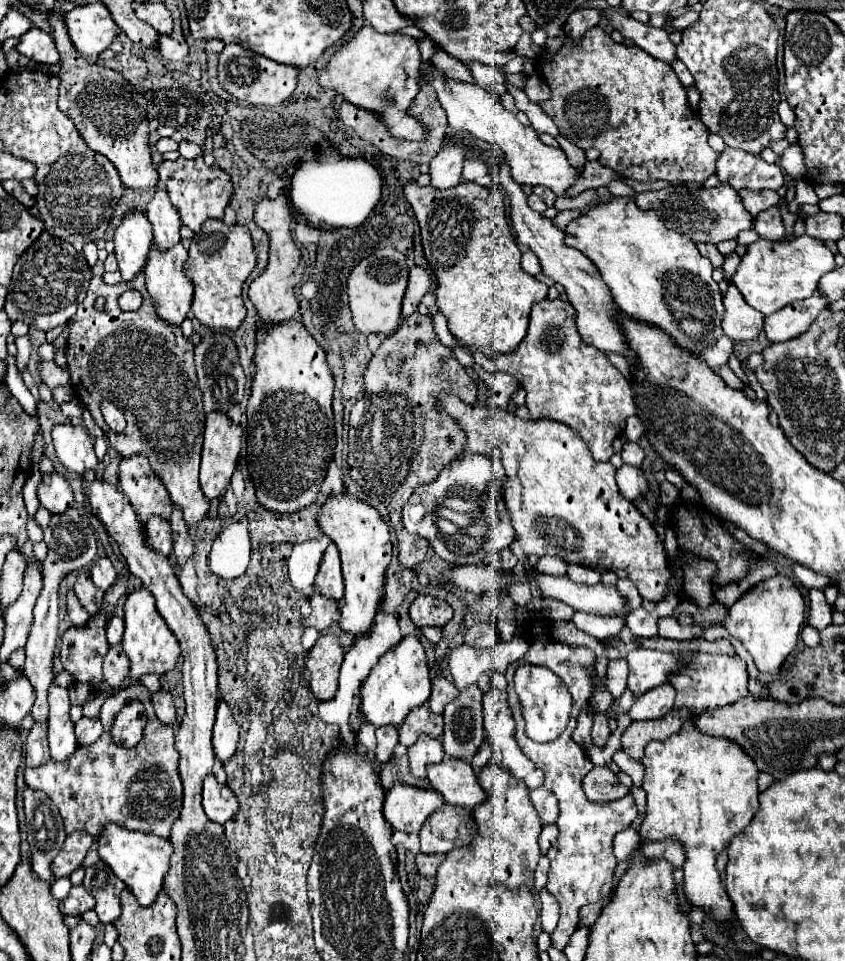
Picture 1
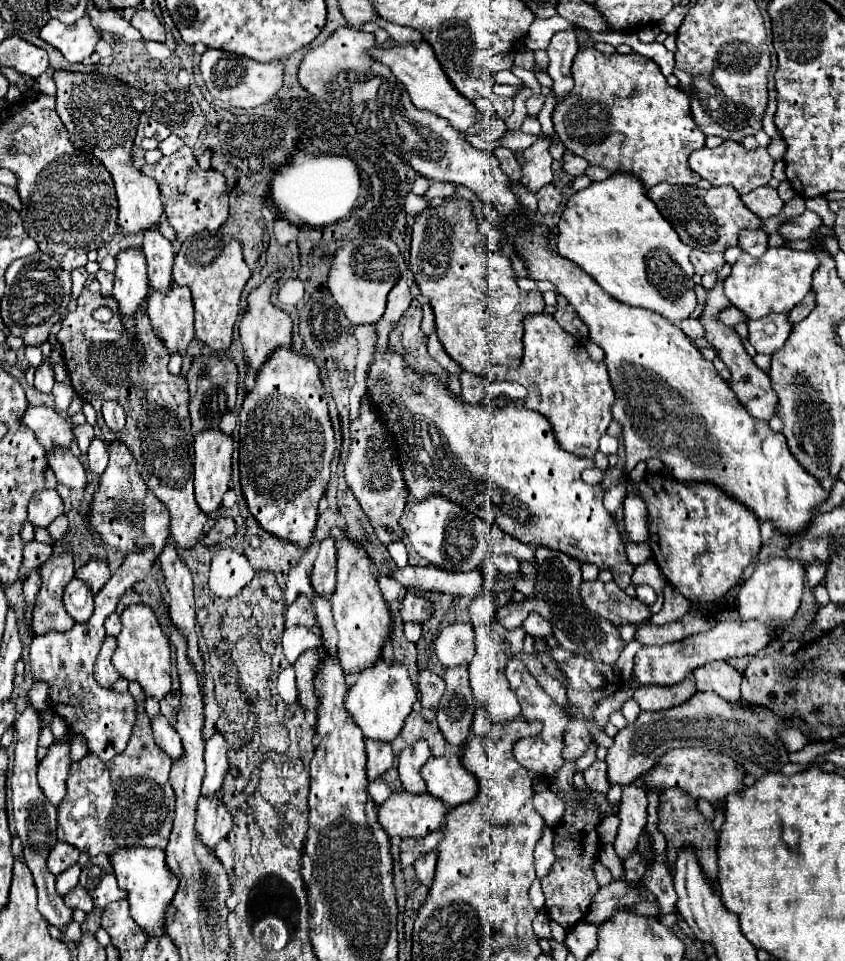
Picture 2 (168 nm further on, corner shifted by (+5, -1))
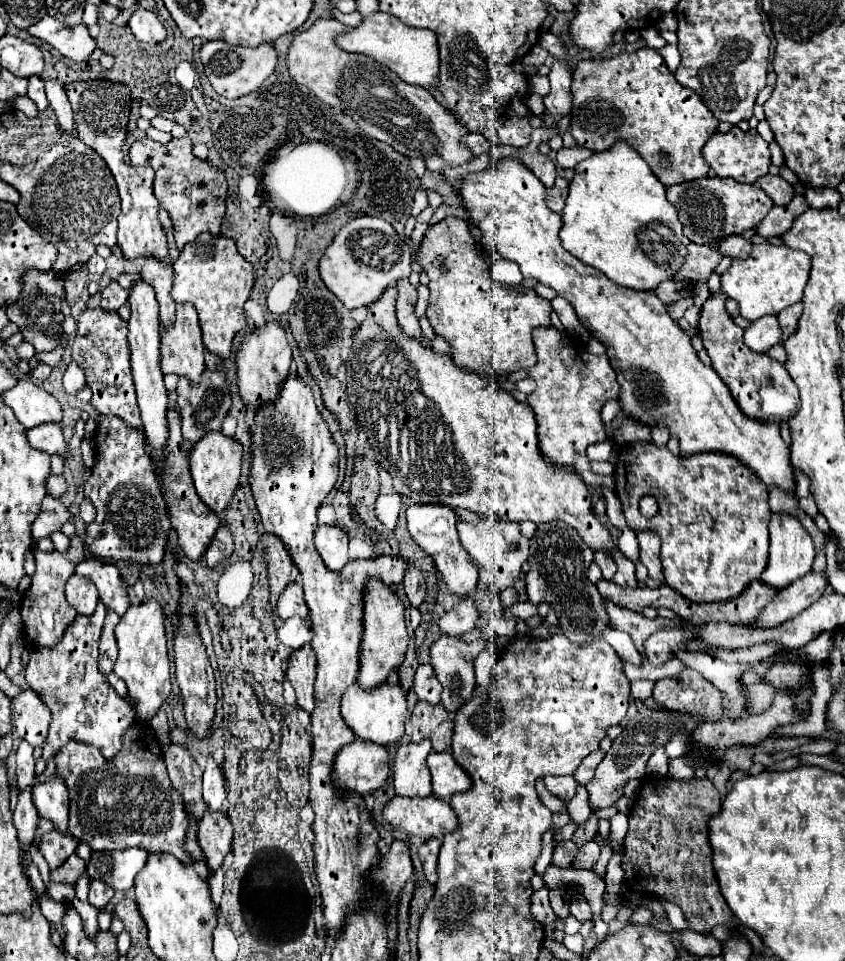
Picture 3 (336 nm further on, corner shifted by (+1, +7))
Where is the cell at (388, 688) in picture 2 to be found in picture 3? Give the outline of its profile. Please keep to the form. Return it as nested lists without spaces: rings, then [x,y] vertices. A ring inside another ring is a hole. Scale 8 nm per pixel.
[[[358,684],[350,686],[342,698],[340,714],[348,728],[352,728],[354,736],[362,742],[374,742],[380,746],[390,746],[404,736],[404,724],[408,720],[406,694],[400,684],[382,684],[370,692],[358,688]]]

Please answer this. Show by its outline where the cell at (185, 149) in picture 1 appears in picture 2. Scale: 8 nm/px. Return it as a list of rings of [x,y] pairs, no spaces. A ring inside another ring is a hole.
[[[170,134],[164,142],[160,142],[160,150],[162,150],[164,156],[170,156],[172,152],[180,150],[180,146],[184,146],[184,142],[178,136],[174,136],[174,134]]]

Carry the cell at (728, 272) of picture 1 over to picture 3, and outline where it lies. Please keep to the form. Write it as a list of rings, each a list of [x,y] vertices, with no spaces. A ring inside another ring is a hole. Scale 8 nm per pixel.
[[[726,294],[710,296],[704,302],[698,320],[698,332],[712,360],[714,372],[730,388],[732,398],[748,418],[754,418],[758,422],[776,422],[776,424],[788,422],[798,412],[796,384],[792,382],[784,364],[780,364],[774,358],[768,358],[766,354],[758,354],[746,348],[746,344],[742,342],[744,330],[732,322],[732,318],[724,308],[724,302],[726,302]]]

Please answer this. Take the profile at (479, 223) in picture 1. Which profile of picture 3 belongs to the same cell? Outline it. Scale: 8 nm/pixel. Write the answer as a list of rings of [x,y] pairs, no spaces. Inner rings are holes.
[[[444,218],[442,222],[428,228],[420,250],[416,252],[422,270],[430,278],[430,304],[426,316],[438,336],[442,336],[450,344],[450,358],[456,366],[464,370],[472,370],[476,374],[496,374],[508,376],[516,370],[528,370],[536,364],[536,352],[532,344],[532,330],[552,326],[550,312],[552,306],[548,300],[540,298],[532,288],[522,286],[502,286],[490,276],[490,268],[482,254],[476,252],[476,240],[470,232],[466,220],[460,218]]]

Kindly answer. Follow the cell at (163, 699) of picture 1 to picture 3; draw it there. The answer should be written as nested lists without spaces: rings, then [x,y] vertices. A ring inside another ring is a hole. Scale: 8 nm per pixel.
[[[170,744],[164,750],[164,762],[172,788],[180,792],[186,812],[200,820],[206,812],[206,804],[202,800],[202,768],[196,764],[192,754],[178,744]]]

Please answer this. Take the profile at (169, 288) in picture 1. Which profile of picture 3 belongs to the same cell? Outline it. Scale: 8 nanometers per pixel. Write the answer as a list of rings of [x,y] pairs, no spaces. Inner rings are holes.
[[[182,304],[176,308],[176,322],[174,326],[164,332],[162,328],[162,340],[160,340],[160,352],[162,352],[162,372],[164,374],[176,374],[186,376],[192,384],[200,382],[200,376],[204,372],[204,346],[202,346],[202,334],[196,310],[192,304]]]

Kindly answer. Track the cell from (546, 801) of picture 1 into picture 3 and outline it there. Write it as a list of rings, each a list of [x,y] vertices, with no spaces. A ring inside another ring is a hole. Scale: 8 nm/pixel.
[[[546,776],[544,784],[554,796],[560,796],[566,802],[572,800],[574,794],[576,794],[576,780],[574,780],[574,776]]]

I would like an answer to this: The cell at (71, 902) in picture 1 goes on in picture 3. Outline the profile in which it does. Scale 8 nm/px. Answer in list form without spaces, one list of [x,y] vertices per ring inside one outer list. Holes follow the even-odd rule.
[[[100,880],[90,882],[90,902],[92,902],[92,906],[102,910],[112,900],[112,896],[114,896],[114,890],[108,888],[108,884],[104,884]]]

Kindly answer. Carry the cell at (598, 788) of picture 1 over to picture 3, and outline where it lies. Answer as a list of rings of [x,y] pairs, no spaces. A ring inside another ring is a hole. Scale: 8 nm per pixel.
[[[596,750],[596,752],[588,754],[588,756],[586,756],[586,758],[580,762],[578,770],[574,772],[576,782],[578,782],[578,784],[586,784],[586,782],[590,782],[590,780],[594,778],[596,766],[600,764],[600,760],[602,760],[602,758],[604,758],[604,752],[602,752],[602,750]]]

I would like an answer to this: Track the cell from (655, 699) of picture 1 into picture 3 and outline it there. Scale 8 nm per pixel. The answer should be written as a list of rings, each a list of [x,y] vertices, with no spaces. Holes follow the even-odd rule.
[[[686,668],[682,670],[678,676],[672,676],[672,678],[664,678],[664,680],[658,680],[656,686],[654,686],[654,692],[652,696],[668,710],[674,710],[674,712],[684,712],[684,714],[690,714],[690,716],[698,716],[700,720],[704,722],[718,722],[722,718],[722,694],[718,688],[714,688],[714,684],[710,684],[706,678],[700,682],[698,678],[700,674]]]

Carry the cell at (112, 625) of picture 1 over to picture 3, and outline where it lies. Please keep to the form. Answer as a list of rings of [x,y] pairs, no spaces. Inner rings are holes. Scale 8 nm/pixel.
[[[86,558],[76,566],[76,574],[88,578],[98,588],[100,600],[104,602],[108,610],[114,610],[120,616],[127,612],[130,598],[124,588],[122,576],[112,562],[98,560],[98,558]]]

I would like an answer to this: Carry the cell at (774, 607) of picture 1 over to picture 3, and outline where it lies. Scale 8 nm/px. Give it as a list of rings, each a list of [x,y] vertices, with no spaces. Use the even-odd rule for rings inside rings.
[[[788,512],[772,514],[768,528],[770,528],[770,560],[768,560],[768,566],[766,566],[764,574],[760,576],[760,580],[774,588],[786,588],[788,584],[792,584],[794,580],[798,580],[800,576],[804,576],[806,572],[812,570],[816,548],[814,548],[814,542],[810,538],[808,530],[800,524],[798,518],[794,518]]]

